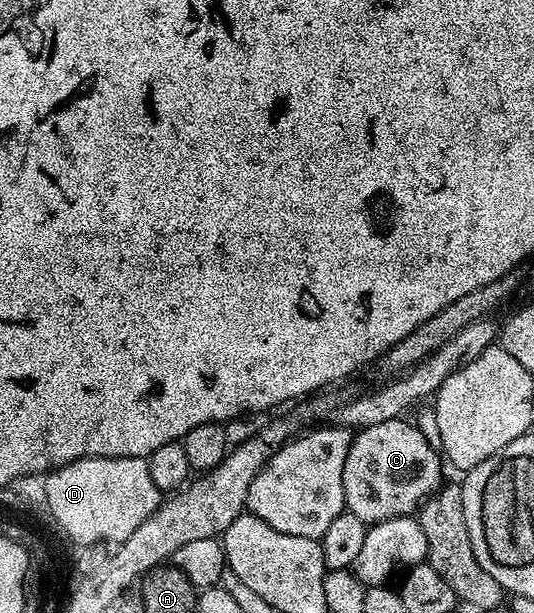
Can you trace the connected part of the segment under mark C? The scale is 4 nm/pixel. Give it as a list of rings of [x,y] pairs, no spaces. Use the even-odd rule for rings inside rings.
[[[398,418],[362,428],[354,435],[351,450],[347,450],[347,462],[343,462],[345,506],[367,526],[400,516],[413,516],[442,487],[442,453],[432,439],[429,441],[407,421]]]

